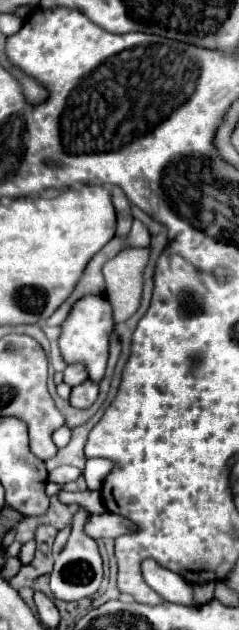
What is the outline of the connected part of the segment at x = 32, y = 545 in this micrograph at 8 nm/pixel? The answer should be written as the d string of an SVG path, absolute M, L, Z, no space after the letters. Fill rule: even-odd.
M34 539L25 543L22 546L21 552L19 553L19 556L18 556L20 562L23 565L29 564L34 558L35 551L36 551L36 543Z

